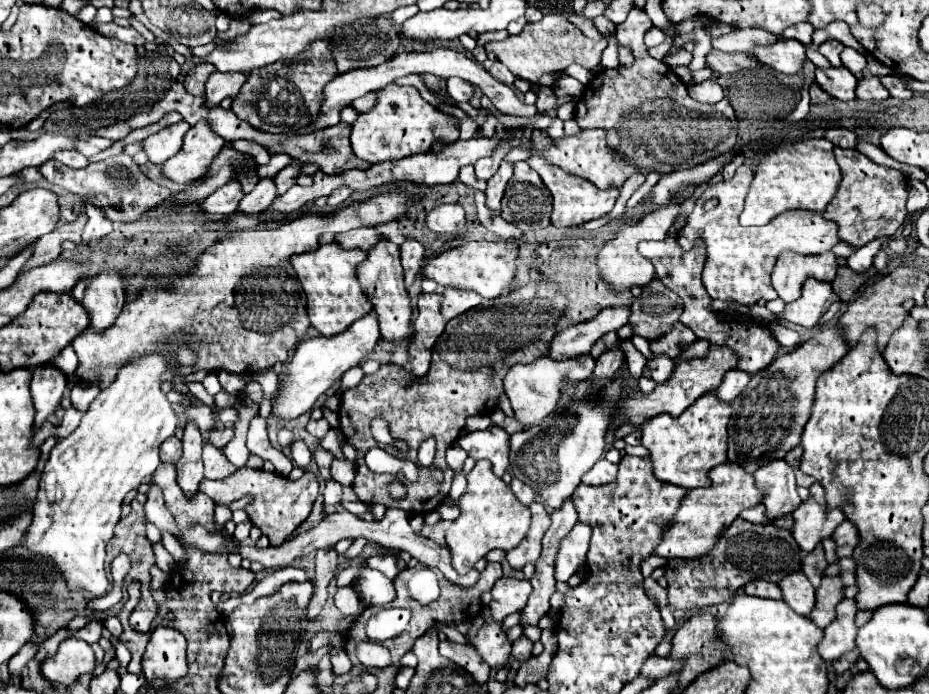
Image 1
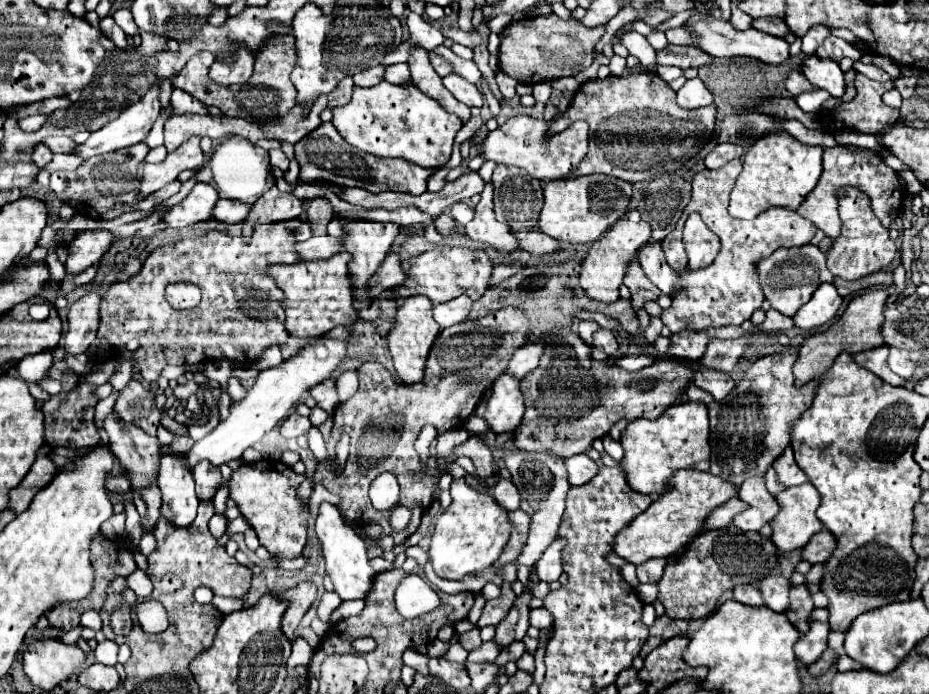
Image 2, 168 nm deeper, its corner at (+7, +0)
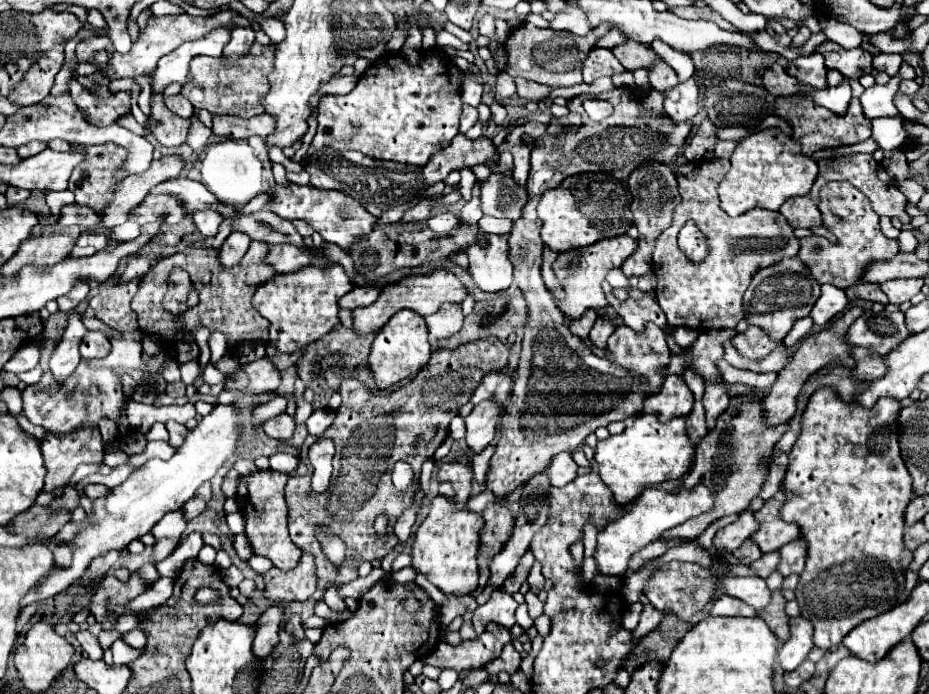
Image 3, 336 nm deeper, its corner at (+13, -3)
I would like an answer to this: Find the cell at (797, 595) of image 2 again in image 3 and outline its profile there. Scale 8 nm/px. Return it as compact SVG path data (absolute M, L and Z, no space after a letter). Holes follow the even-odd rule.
M781 590L773 592L773 600L767 608L763 608L763 612L759 612L759 616L767 622L767 626L775 632L775 636L779 636L781 642L787 642L791 632L789 632L789 616L785 612L785 596Z

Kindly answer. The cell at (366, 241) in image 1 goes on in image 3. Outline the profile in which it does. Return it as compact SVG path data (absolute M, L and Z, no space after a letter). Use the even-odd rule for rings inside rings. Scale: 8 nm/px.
M275 244L269 246L267 262L277 270L277 274L297 272L299 268L305 268L313 262L313 254L307 252L307 248L297 248L293 244Z

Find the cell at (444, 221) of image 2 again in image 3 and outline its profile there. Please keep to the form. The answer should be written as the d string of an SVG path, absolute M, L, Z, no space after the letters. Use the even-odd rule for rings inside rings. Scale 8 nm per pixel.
M439 212L439 214L431 216L427 220L427 224L435 232L449 232L451 228L455 228L459 224L459 218L455 214L451 214L451 212Z

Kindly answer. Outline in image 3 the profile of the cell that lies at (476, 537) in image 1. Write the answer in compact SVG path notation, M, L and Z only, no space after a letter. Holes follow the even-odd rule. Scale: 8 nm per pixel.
M433 498L429 506L427 518L421 522L415 544L413 544L413 568L423 572L429 582L433 582L445 594L469 594L477 588L477 554L481 544L481 530L485 528L485 520L481 514L471 510L457 510L455 504L445 498Z

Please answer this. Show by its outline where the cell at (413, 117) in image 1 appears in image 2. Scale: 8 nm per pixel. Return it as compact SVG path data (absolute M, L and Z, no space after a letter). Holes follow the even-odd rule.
M381 81L375 87L363 89L363 87L353 87L353 97L347 105L343 107L333 107L333 119L331 123L335 129L341 133L341 137L349 145L357 145L359 149L373 153L377 157L401 157L405 161L417 163L421 167L441 167L449 161L451 149L453 149L453 139L457 131L463 127L461 119L455 113L445 111L439 101L427 97L417 89L417 85L393 85L387 81Z

